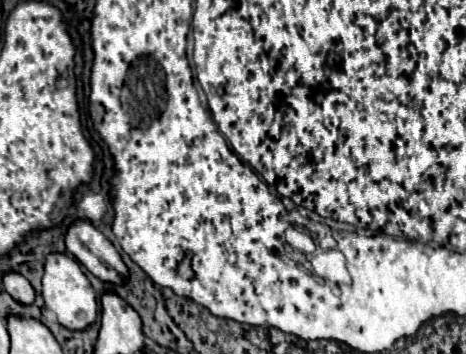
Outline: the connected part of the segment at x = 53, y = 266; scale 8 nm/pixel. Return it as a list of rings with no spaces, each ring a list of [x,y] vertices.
[[[50,253],[44,263],[44,277],[42,277],[42,297],[50,311],[56,313],[58,323],[66,329],[86,329],[96,319],[96,295],[90,289],[86,275],[82,273],[78,261],[68,253]]]

